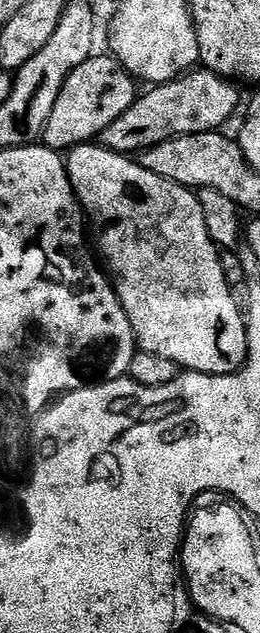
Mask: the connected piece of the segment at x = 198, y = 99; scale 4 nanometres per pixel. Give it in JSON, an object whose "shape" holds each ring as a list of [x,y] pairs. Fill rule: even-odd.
{"shape":[[[195,68],[180,78],[173,78],[170,82],[154,84],[149,87],[147,94],[139,93],[134,103],[120,116],[120,120],[112,120],[108,128],[100,135],[101,145],[107,150],[115,150],[117,154],[137,156],[143,150],[151,150],[156,144],[164,144],[180,136],[193,134],[212,134],[223,129],[222,125],[238,110],[238,90],[229,78],[222,78],[216,72],[205,68]]]}

